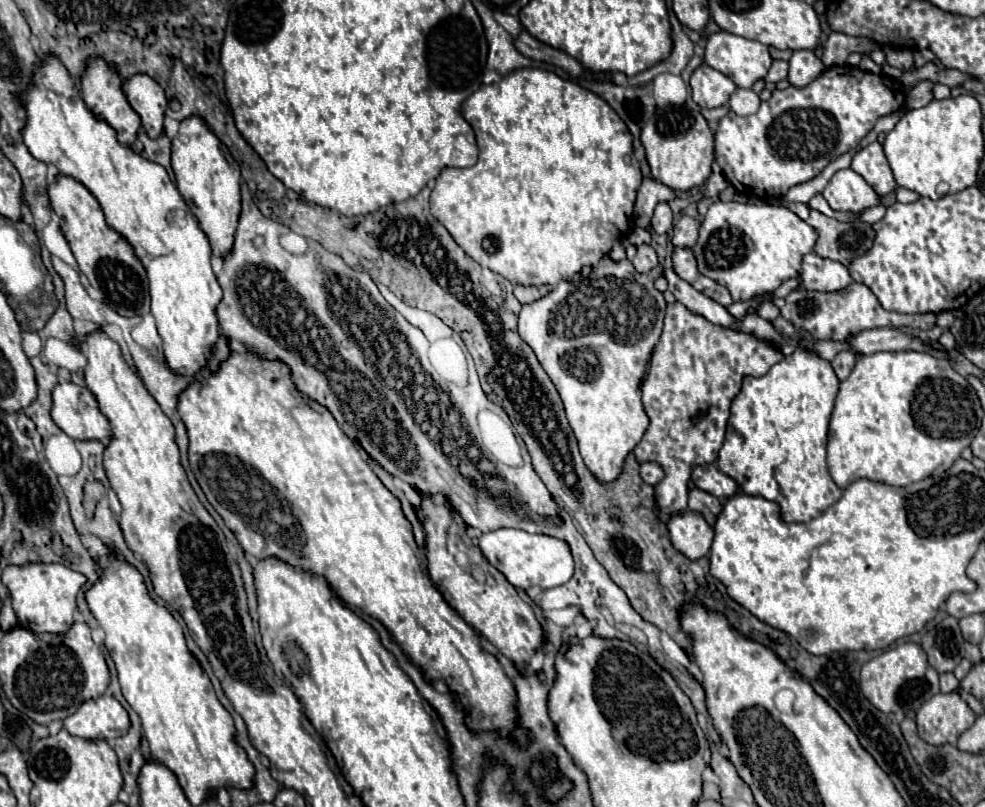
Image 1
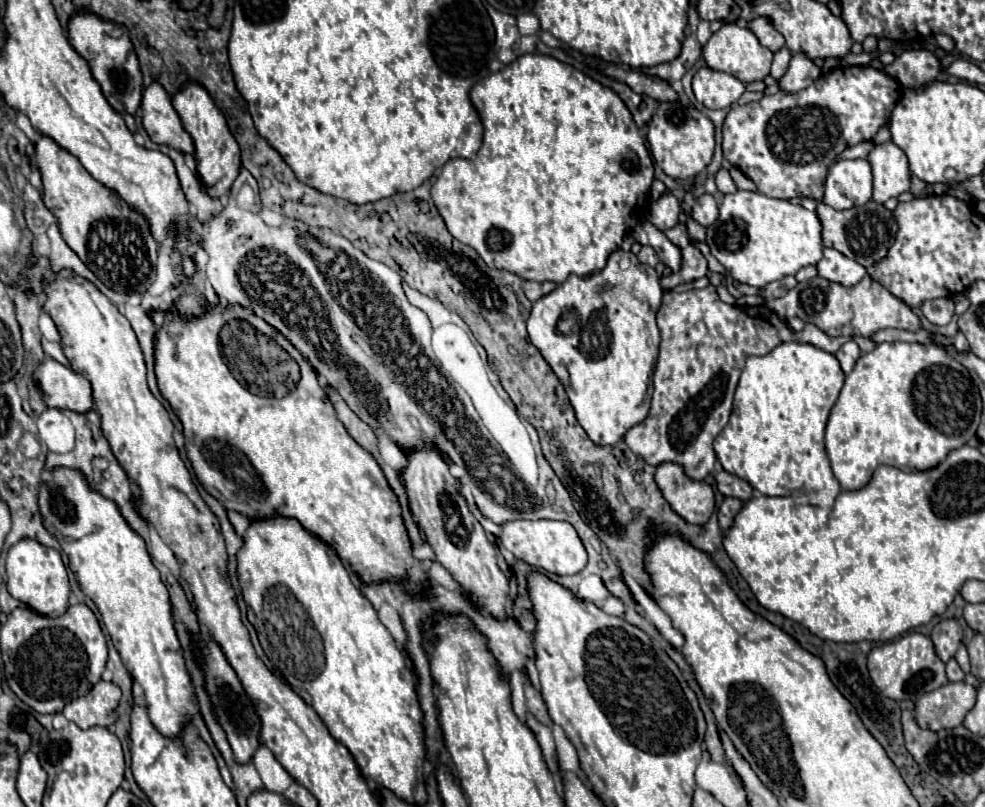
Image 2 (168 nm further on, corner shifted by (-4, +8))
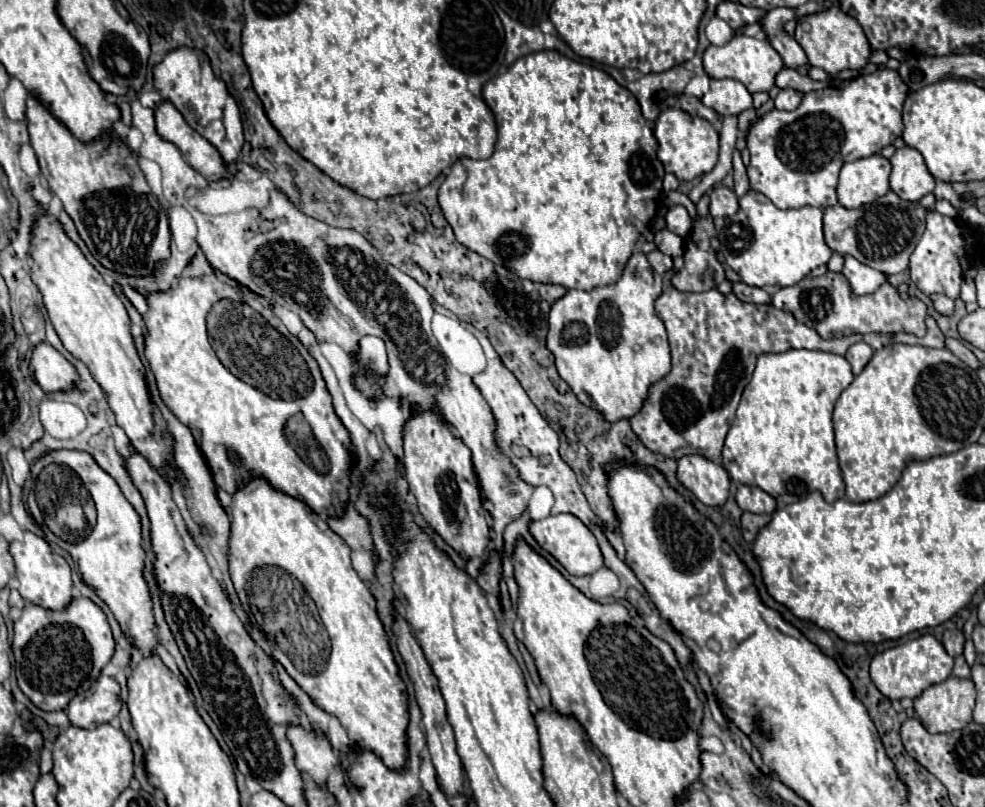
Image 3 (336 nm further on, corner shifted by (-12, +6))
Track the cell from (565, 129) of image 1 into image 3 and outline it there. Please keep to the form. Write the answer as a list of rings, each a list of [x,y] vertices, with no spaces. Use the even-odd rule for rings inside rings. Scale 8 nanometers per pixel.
[[[541,50],[541,52],[519,58],[505,74],[495,76],[491,82],[487,82],[483,86],[483,98],[485,98],[487,106],[491,108],[491,112],[495,114],[495,122],[499,128],[495,152],[487,160],[459,158],[451,166],[451,172],[447,174],[445,182],[439,188],[439,206],[443,210],[443,216],[451,224],[455,238],[469,250],[477,252],[479,256],[491,260],[493,264],[505,266],[507,270],[515,272],[519,278],[527,278],[531,282],[559,284],[565,288],[581,288],[581,290],[591,290],[597,286],[607,286],[607,284],[617,282],[623,272],[625,262],[633,254],[633,248],[635,248],[639,236],[651,226],[651,222],[657,214],[661,182],[663,182],[663,174],[665,174],[663,164],[657,158],[657,148],[659,148],[657,138],[645,126],[645,118],[639,110],[639,102],[635,100],[635,96],[627,88],[619,86],[603,70],[569,60],[555,50]]]

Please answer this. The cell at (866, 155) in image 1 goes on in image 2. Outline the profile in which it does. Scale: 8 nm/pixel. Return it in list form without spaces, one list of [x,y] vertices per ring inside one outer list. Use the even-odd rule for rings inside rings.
[[[877,144],[869,154],[873,168],[873,200],[887,202],[891,196],[899,196],[911,186],[911,170],[905,152],[893,144]]]

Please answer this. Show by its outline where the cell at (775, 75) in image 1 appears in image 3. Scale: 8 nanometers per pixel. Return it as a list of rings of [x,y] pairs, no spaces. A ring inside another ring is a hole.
[[[783,68],[777,74],[777,86],[779,88],[795,88],[795,90],[805,92],[807,84],[809,84],[809,80],[805,76],[801,76],[795,68]]]

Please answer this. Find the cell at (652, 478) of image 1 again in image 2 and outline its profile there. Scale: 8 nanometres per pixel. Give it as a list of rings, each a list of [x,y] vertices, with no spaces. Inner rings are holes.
[[[665,462],[657,466],[655,482],[659,484],[671,508],[691,524],[705,524],[715,510],[713,488],[705,482],[691,480],[681,464]]]

